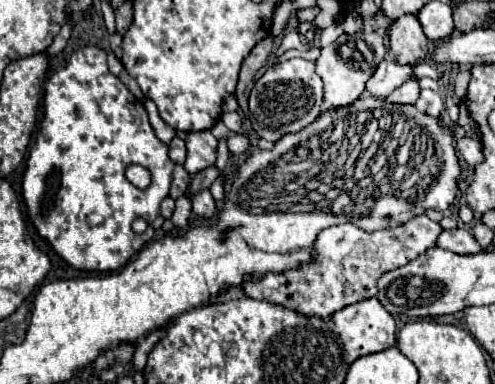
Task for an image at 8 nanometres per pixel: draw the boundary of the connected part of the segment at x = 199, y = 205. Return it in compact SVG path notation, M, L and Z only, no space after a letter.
M209 190L197 192L197 194L193 196L191 204L193 204L193 212L195 212L197 216L203 216L203 218L213 218L215 212L217 212L215 200L213 200L213 196L211 196Z

